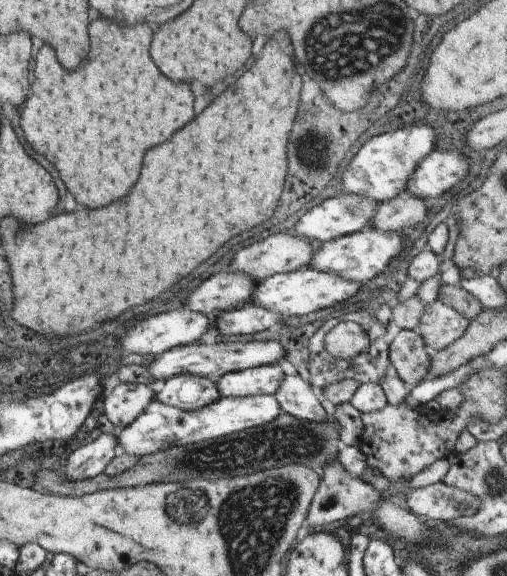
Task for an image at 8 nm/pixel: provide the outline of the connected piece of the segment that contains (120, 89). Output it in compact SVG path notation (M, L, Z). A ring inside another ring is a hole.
M95 20L89 28L91 54L73 72L59 66L51 46L39 50L33 92L45 96L25 102L21 128L33 150L55 164L71 194L77 176L85 176L89 190L83 196L75 194L75 200L87 208L101 208L129 194L149 148L193 120L193 92L187 84L175 84L159 72L149 56L153 30L147 24L121 28L109 20Z

